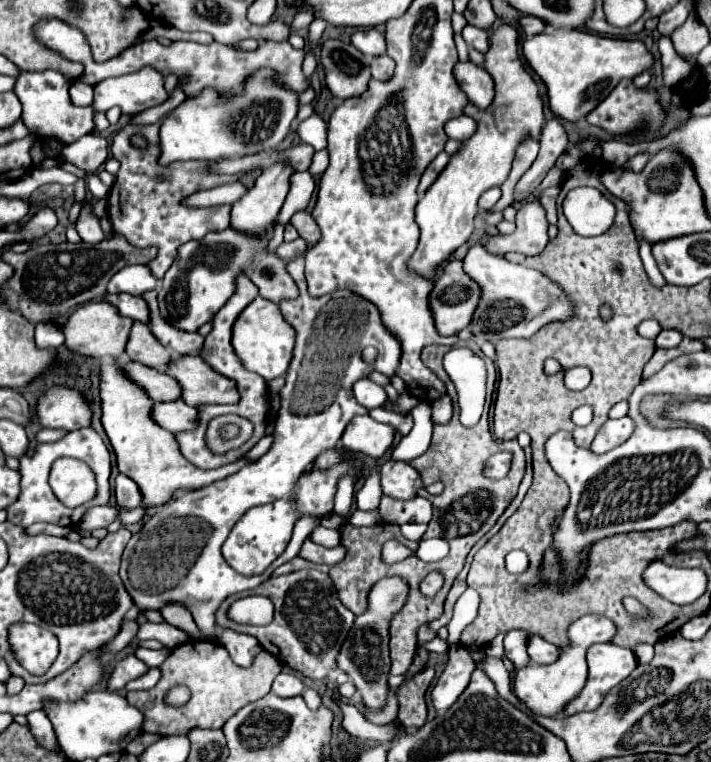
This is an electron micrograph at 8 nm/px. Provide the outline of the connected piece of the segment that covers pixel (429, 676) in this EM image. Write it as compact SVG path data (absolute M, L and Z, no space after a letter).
M426 667L417 676L407 682L407 686L401 686L399 690L399 716L397 720L405 728L421 728L427 720L427 704L425 704L425 692L435 677L435 670Z

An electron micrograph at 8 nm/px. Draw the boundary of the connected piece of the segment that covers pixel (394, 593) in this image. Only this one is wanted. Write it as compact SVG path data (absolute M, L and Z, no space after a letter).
M385 576L377 580L377 584L369 592L369 602L367 610L355 618L353 628L349 630L341 652L337 656L337 666L349 674L351 682L357 686L361 694L361 702L369 708L377 708L385 702L387 698L387 678L389 678L389 622L393 616L403 608L407 594L409 594L409 584L401 576Z

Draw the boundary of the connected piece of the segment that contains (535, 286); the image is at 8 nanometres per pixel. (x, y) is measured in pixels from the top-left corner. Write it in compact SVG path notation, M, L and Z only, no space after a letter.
M475 244L465 260L465 272L479 282L483 296L479 308L473 316L473 338L477 342L491 342L495 344L499 338L529 338L541 326L551 322L565 322L573 318L575 306L571 298L557 286L557 282L545 278L539 270L531 270L521 264L513 264L503 256L495 256L485 250L483 244Z

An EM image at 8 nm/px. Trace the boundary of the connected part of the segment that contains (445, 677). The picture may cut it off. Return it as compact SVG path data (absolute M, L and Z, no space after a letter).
M451 646L449 662L431 690L431 700L437 715L445 714L447 708L459 698L459 694L467 688L474 670L475 663L469 656L469 650L465 646Z

